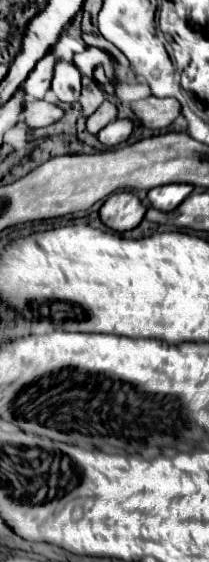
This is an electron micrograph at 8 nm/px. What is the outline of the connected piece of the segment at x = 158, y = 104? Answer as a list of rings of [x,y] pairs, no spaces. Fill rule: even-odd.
[[[148,97],[132,105],[134,105],[134,113],[148,129],[164,129],[182,113],[182,105],[178,99]]]

